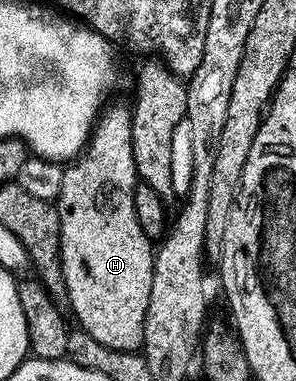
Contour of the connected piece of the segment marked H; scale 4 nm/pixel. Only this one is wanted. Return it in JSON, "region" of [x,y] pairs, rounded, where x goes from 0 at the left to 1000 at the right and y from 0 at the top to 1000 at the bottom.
{"region":[[[429,276],[378,278],[365,291],[358,289],[334,302],[301,360],[297,381],[284,386],[267,412],[216,446],[203,517],[182,530],[182,556],[203,570],[203,690],[209,693],[209,724],[223,745],[223,766],[230,769],[226,801],[243,803],[247,827],[240,824],[240,832],[250,845],[250,832],[257,832],[253,853],[304,882],[318,882],[318,892],[331,892],[331,903],[358,903],[358,913],[470,921],[486,903],[483,850],[493,840],[497,803],[507,798],[520,635],[517,627],[493,619],[493,609],[480,609],[480,596],[466,588],[466,567],[453,567],[453,493],[466,470],[453,409],[446,407],[446,302]]]}

